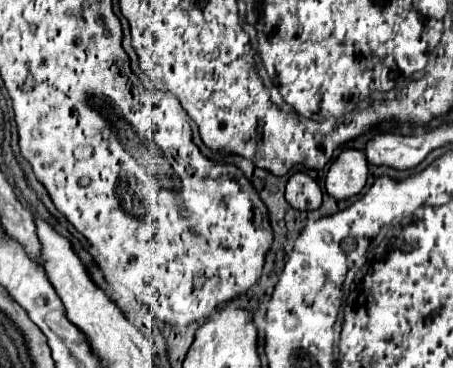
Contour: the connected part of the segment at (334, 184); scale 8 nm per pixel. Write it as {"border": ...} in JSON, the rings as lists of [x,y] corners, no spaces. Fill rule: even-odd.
{"border":[[[345,149],[337,157],[337,161],[331,165],[326,181],[325,191],[335,201],[349,199],[353,195],[359,195],[367,181],[367,159],[361,151]]]}

